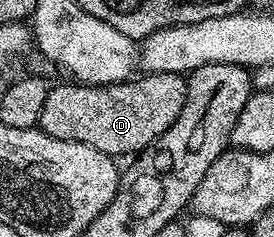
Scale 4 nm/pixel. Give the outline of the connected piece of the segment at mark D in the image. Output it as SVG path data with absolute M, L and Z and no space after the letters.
M153 72L140 75L140 80L128 78L121 84L104 83L102 86L92 86L78 82L59 84L48 87L47 97L41 106L38 129L58 140L81 142L85 146L93 146L112 158L130 157L150 149L153 141L160 136L166 136L169 126L181 114L183 103L187 97L187 80L177 72Z

